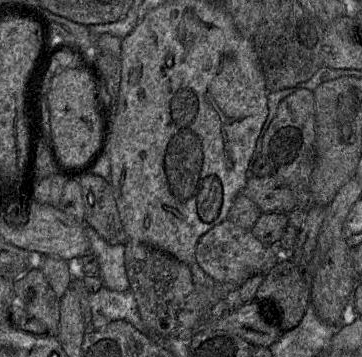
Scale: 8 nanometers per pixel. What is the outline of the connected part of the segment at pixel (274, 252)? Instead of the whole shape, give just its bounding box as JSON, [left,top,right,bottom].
[195,219,283,283]

